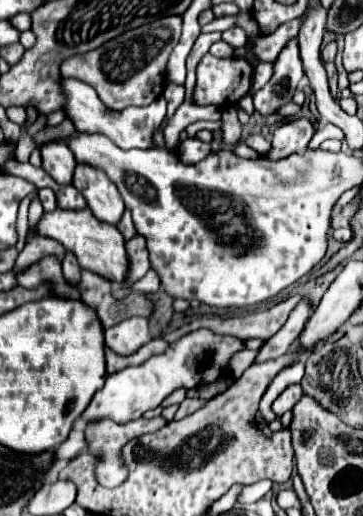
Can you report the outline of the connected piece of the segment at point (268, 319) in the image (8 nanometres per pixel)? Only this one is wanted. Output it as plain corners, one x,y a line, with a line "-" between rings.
291,296
283,302
279,302
277,306
265,310
265,312
253,312
253,314
245,314
245,316
237,316
237,318
199,318
193,320
189,324
183,324
181,328
163,334
163,338
167,342
175,342
181,336
185,336
187,332
199,330
199,328
209,328
215,334
231,334
237,336
241,340
247,338
261,338
261,340
269,340
269,336
277,334
277,330
285,324
289,312
297,306
297,302
301,300
301,296

